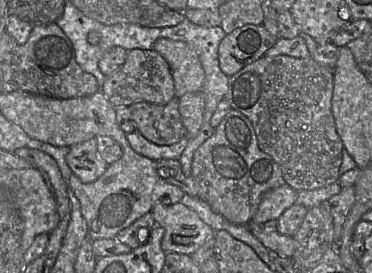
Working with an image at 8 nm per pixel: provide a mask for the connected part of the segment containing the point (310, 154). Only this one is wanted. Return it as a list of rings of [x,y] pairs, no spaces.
[[[286,55],[263,56],[255,62],[245,66],[238,73],[229,77],[228,90],[224,96],[230,108],[235,110],[250,120],[255,130],[259,148],[262,152],[268,154],[282,171],[283,178],[288,186],[295,191],[314,190],[336,183],[340,177],[340,166],[342,163],[343,143],[337,133],[334,116],[332,113],[332,95],[333,95],[333,69],[321,65],[309,58],[295,58]]]

